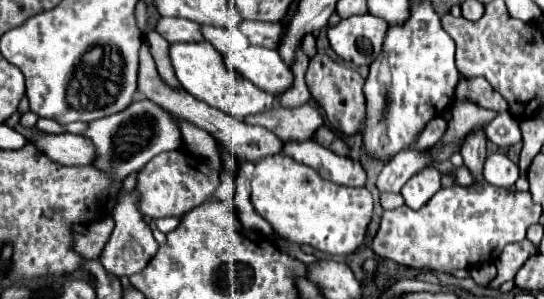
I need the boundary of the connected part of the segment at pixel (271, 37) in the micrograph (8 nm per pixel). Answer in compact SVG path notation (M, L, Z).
M246 20L246 22L242 24L242 32L252 40L252 44L276 50L276 48L280 46L280 40L284 38L286 24L280 24L280 22L274 22L274 24L272 24L272 22Z

